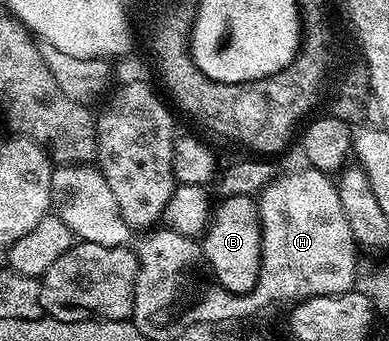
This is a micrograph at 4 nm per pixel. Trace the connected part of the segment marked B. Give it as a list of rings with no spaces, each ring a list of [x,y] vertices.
[[[225,196],[215,205],[214,211],[212,213],[212,219],[202,237],[202,256],[203,259],[208,259],[208,264],[212,267],[212,272],[216,275],[215,283],[221,288],[230,290],[234,294],[246,294],[251,288],[256,285],[258,278],[260,277],[260,262],[264,255],[264,239],[260,233],[260,209],[258,207],[257,201],[253,199],[252,196]]]

